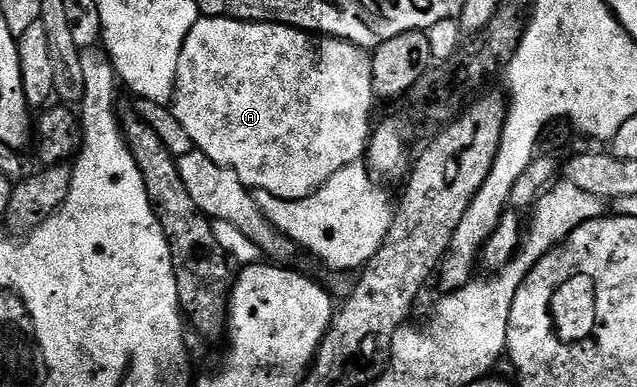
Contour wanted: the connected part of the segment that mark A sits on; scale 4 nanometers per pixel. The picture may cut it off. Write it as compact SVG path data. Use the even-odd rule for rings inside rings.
M199 17L184 41L184 49L180 49L172 110L184 133L188 133L191 144L205 153L209 159L216 161L216 165L232 169L246 187L253 190L267 190L277 199L308 199L313 197L329 179L336 177L336 173L340 173L348 165L359 162L367 154L372 134L370 110L376 106L370 56L371 52L367 48L358 47L346 39L300 31L296 27L286 27L283 23L251 23L225 17Z

